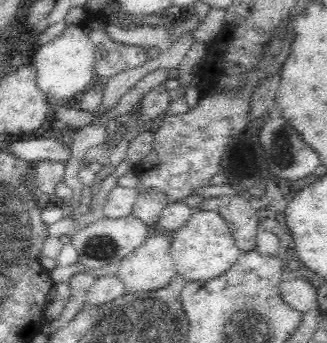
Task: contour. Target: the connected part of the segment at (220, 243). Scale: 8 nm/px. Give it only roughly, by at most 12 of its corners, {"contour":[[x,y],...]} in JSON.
{"contour":[[194,211],[171,234],[176,273],[201,282],[242,253],[216,211]]}

